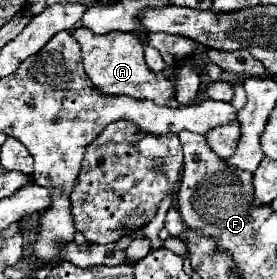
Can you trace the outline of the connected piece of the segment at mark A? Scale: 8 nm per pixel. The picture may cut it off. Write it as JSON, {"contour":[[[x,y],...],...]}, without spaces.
{"contour":[[[86,27],[74,29],[74,39],[82,47],[82,63],[84,71],[92,79],[94,87],[108,95],[128,95],[134,99],[150,99],[156,105],[168,105],[174,99],[176,89],[172,87],[166,73],[154,73],[144,61],[144,45],[134,33],[116,33],[110,31],[106,35],[96,35]]]}

